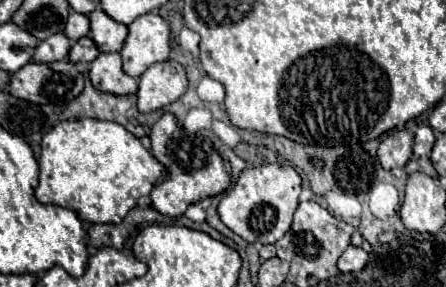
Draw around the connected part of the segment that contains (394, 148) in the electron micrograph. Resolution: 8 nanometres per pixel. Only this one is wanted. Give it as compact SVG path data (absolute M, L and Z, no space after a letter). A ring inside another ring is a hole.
M395 130L385 140L381 140L381 146L377 150L379 162L385 170L391 170L395 166L403 168L407 160L413 154L413 132L409 130Z

